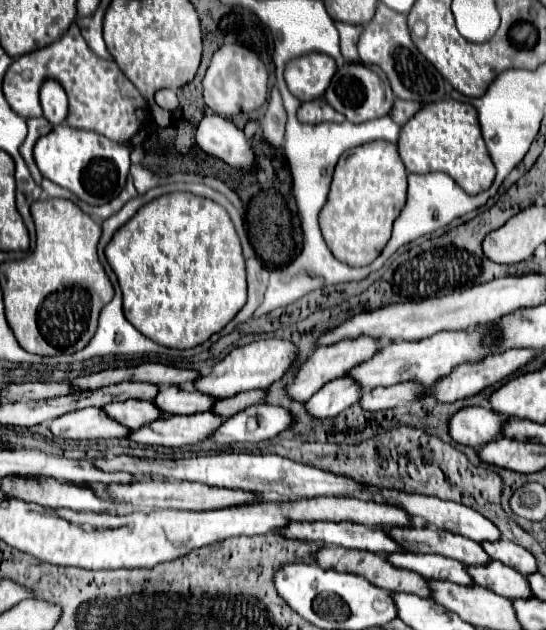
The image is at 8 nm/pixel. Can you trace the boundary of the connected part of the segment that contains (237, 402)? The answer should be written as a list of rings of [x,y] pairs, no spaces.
[[[253,390],[253,392],[241,392],[241,394],[235,394],[231,398],[223,398],[219,402],[215,402],[215,406],[211,408],[213,414],[219,414],[221,418],[227,418],[229,414],[235,414],[251,404],[259,404],[263,400],[265,392],[263,390]]]

